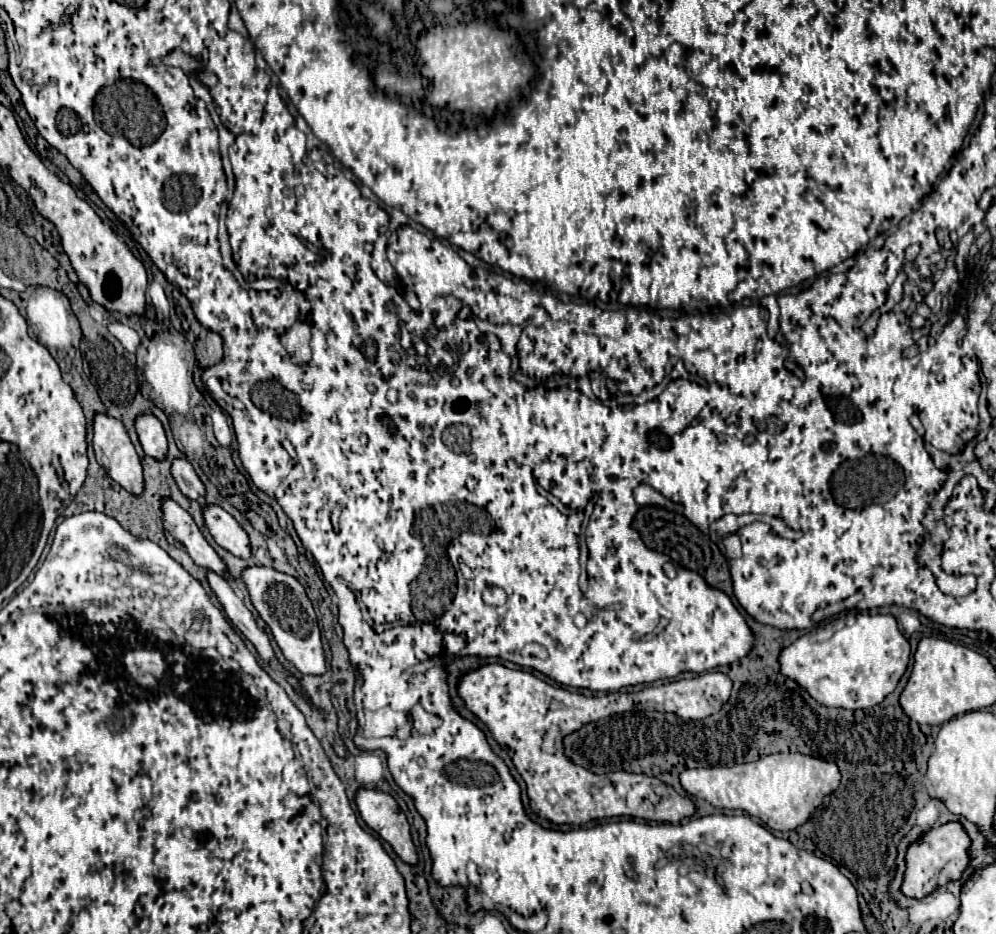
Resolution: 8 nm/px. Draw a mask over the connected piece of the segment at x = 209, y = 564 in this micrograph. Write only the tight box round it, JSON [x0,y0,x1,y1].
[161,498,227,578]

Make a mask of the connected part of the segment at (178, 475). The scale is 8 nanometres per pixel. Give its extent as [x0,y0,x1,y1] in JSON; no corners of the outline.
[171,458,205,500]

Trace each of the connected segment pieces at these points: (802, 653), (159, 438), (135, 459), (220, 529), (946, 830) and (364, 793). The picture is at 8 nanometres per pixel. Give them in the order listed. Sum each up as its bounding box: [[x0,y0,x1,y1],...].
[[779,613,911,708],[135,414,167,460],[93,414,143,494],[201,504,251,558],[901,822,971,898],[357,788,417,864]]

